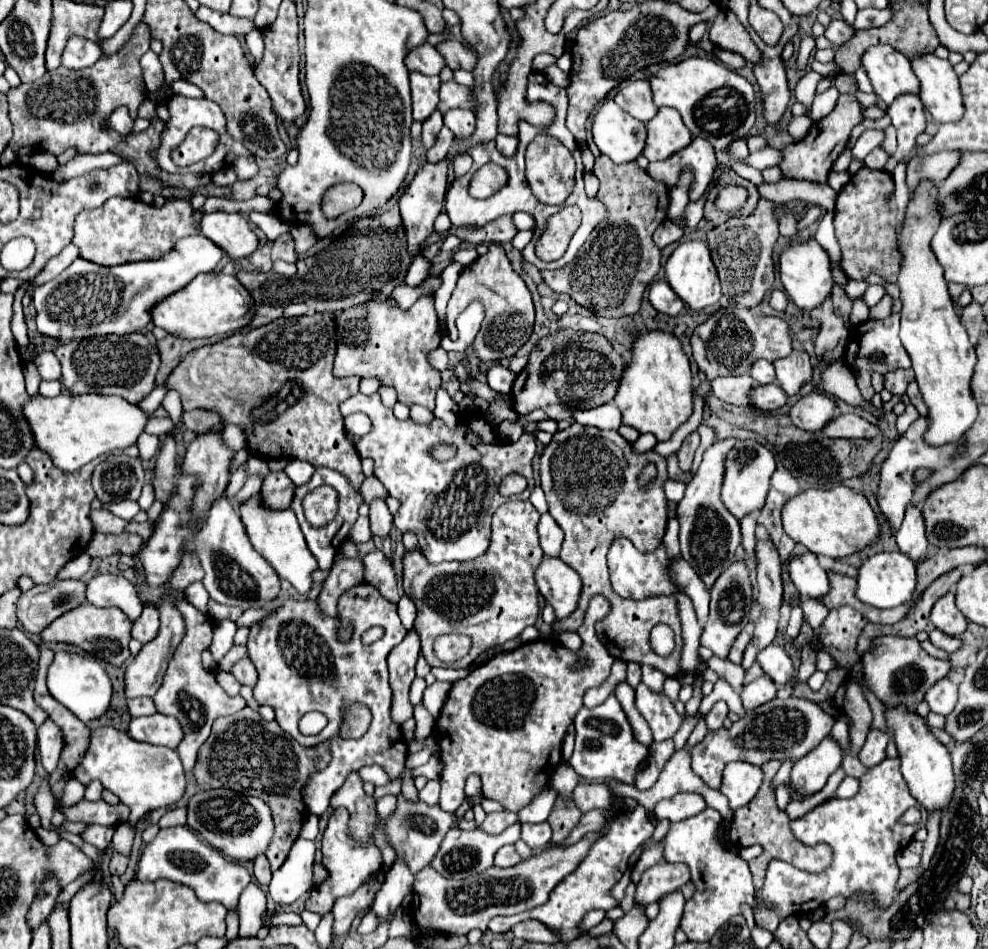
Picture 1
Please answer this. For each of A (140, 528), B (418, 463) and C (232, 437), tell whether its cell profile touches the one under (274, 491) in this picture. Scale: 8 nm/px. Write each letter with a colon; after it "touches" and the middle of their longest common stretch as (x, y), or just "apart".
A: apart
B: apart
C: apart

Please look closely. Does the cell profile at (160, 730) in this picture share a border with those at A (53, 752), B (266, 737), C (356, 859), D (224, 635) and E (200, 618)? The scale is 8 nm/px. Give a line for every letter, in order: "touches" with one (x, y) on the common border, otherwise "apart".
A: apart
B: apart
C: apart
D: apart
E: touches (179, 723)

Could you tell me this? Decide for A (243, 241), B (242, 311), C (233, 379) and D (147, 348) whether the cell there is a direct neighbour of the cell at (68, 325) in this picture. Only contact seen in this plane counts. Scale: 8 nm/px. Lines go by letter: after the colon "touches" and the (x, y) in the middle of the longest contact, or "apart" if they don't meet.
A: touches (213, 243)
B: touches (175, 292)
C: apart
D: touches (101, 336)

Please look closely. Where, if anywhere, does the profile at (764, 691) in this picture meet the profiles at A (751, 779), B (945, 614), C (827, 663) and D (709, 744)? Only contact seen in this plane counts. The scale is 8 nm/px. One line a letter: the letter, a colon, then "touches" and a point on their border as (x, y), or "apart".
A: apart
B: apart
C: apart
D: touches (760, 705)

